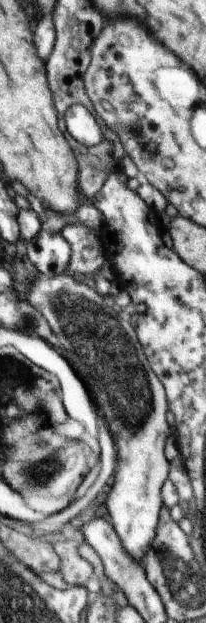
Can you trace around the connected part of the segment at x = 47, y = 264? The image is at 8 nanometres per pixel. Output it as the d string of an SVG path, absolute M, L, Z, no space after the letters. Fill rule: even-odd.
M40 231L26 244L27 257L37 268L38 273L47 277L62 275L70 269L72 245L61 232Z

